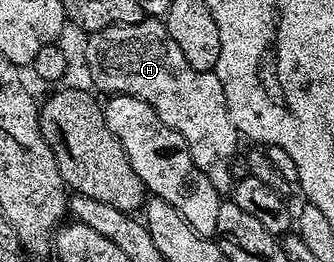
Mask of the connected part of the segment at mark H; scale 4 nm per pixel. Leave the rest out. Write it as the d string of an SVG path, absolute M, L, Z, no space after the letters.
M143 19L140 23L120 23L112 27L104 27L100 31L89 34L86 41L86 65L90 68L90 77L94 80L95 90L103 89L106 95L123 93L129 97L148 103L160 115L160 119L168 127L172 127L184 139L196 167L216 187L219 195L231 192L230 158L239 152L240 134L232 123L232 115L228 115L228 103L224 99L224 87L217 73L196 71L188 59L176 47L176 39L168 35L168 27L162 19Z

